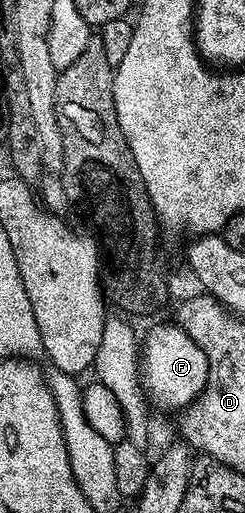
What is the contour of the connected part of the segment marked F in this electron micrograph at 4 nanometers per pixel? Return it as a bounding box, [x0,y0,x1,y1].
[138,324,209,410]

